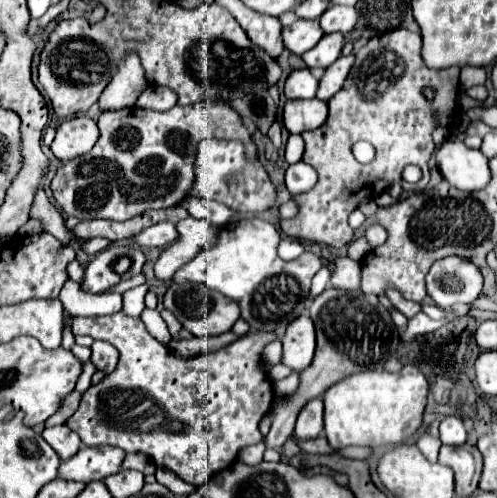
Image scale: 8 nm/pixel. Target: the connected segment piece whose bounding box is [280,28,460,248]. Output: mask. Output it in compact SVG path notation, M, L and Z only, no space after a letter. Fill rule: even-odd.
M396 28L372 38L366 46L362 46L356 52L356 64L350 70L342 92L336 92L328 100L328 120L320 128L302 134L306 142L302 160L318 172L318 182L312 190L294 196L298 214L294 218L280 220L280 228L286 236L342 248L354 236L354 230L348 226L350 198L354 202L362 198L374 198L372 194L380 194L392 180L400 180L402 188L412 192L426 188L430 180L428 160L434 152L434 120L430 112L434 108L442 108L442 122L452 126L456 118L454 98L458 96L460 68L428 68L420 54L422 38L414 32L421 34L416 28ZM424 88L434 90L434 102L424 98ZM358 140L366 140L374 146L376 156L372 162L358 164L354 158L352 146ZM410 164L420 166L422 170L422 178L416 184L402 180L402 170Z

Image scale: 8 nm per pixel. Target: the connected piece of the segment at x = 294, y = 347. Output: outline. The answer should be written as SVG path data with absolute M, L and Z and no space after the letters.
M308 314L298 316L286 328L282 346L284 346L282 364L290 366L296 372L302 372L304 368L310 366L310 362L314 358L314 348L316 348L316 330L314 330L314 322L310 320Z

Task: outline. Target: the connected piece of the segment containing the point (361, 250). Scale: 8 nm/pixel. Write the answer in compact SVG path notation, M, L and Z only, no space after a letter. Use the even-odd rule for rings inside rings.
M358 238L358 240L350 242L350 246L348 246L348 256L356 262L360 262L368 252L370 252L370 246L368 246L366 238Z

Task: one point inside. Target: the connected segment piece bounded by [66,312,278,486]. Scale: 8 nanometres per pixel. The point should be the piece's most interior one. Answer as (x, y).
(193, 416)

